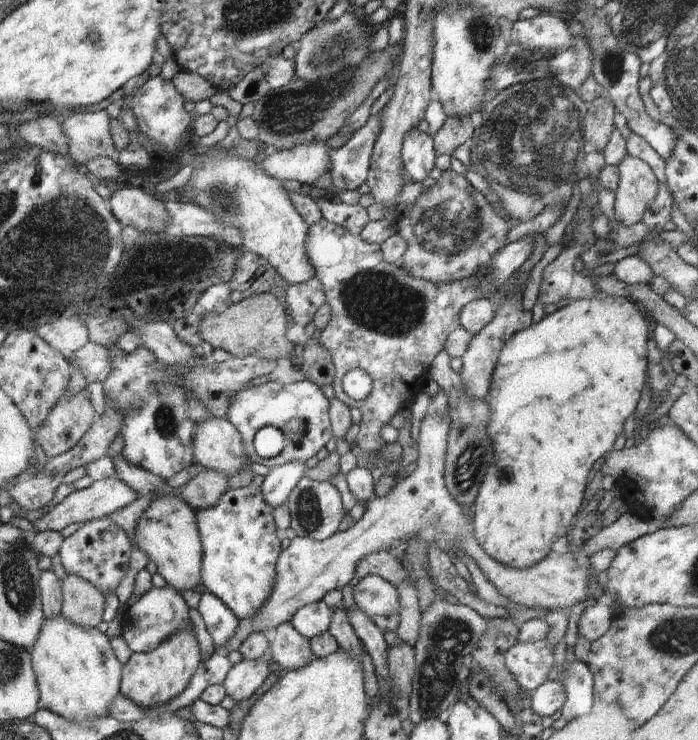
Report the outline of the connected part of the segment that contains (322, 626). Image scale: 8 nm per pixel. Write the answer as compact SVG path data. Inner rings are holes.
M319 600L313 603L308 603L306 606L300 607L300 610L296 611L296 614L294 614L292 620L289 623L292 624L292 626L301 635L304 635L304 638L310 640L311 638L321 635L323 632L329 630L332 613L333 608L328 607L323 600Z

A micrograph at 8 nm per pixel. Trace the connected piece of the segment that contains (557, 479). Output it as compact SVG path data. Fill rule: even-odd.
M606 293L598 294L598 297L594 297L593 299L576 299L571 304L568 304L567 306L548 316L544 316L540 322L533 323L528 328L518 331L516 334L513 334L507 341L504 341L505 345L502 347L498 360L496 361L496 366L492 373L489 396L486 399L486 402L488 403L490 409L490 420L487 426L487 433L490 442L492 443L492 448L494 448L494 458L496 458L496 462L492 462L492 464L490 464L490 468L488 468L488 472L486 473L486 476L483 478L482 484L480 485L477 497L475 498L475 501L470 508L472 513L472 517L470 519L473 524L473 531L476 540L482 547L482 550L484 550L484 552L488 554L489 557L492 557L496 562L518 570L524 570L525 568L533 567L536 563L543 561L548 556L548 554L552 552L550 549L552 544L554 544L554 542L556 542L559 538L562 538L562 536L566 536L567 532L573 526L575 516L585 503L588 494L586 484L586 480L588 480L588 472L590 472L592 465L594 462L596 462L596 460L598 460L598 458L602 458L606 453L620 446L620 440L622 436L621 433L624 430L624 424L626 420L632 416L632 414L635 414L636 405L640 400L640 394L642 394L642 388L644 388L644 382L646 382L647 379L646 371L648 341L648 323L646 323L646 320L644 319L642 313L640 313L637 305L629 299L621 297L620 295L613 297L612 295Z

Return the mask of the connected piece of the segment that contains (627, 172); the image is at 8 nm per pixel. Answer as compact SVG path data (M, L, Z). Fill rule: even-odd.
M626 155L619 164L619 185L615 192L614 218L624 226L638 224L659 191L659 181L647 162Z

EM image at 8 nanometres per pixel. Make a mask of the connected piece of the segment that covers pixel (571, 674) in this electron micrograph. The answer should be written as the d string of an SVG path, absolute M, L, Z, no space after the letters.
M576 659L572 664L568 664L566 660L560 667L557 680L563 684L567 694L566 702L560 709L561 716L564 716L566 722L572 722L579 716L593 711L593 676L587 663Z

